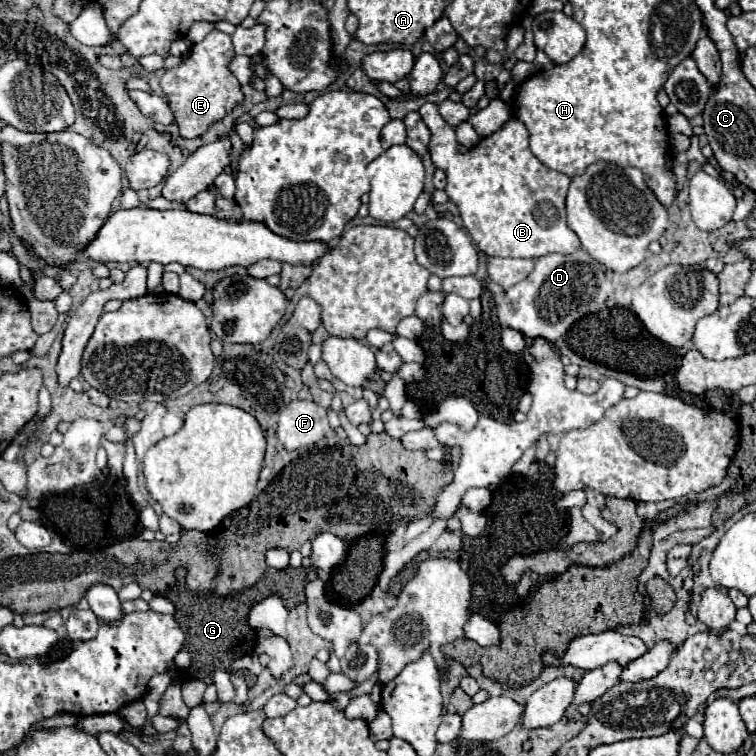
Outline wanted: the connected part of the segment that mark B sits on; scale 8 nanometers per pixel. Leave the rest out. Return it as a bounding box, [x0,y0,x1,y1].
[419,103,581,259]

